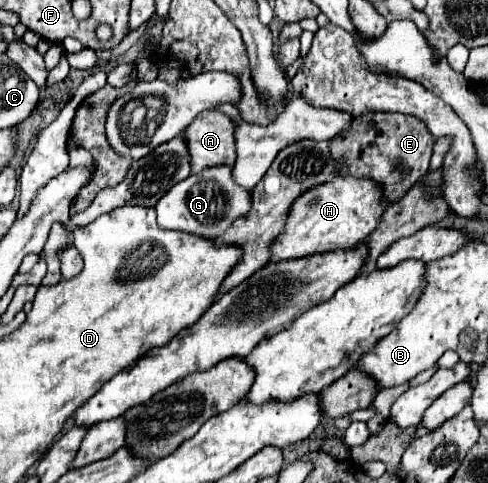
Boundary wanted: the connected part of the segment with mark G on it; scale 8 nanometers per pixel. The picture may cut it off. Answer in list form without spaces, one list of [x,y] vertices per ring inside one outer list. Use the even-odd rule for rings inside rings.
[[[229,166],[207,168],[201,174],[189,176],[181,184],[175,184],[157,202],[155,210],[161,228],[183,230],[205,238],[219,238],[237,216],[245,216],[245,212],[249,212],[249,190],[233,184]]]

